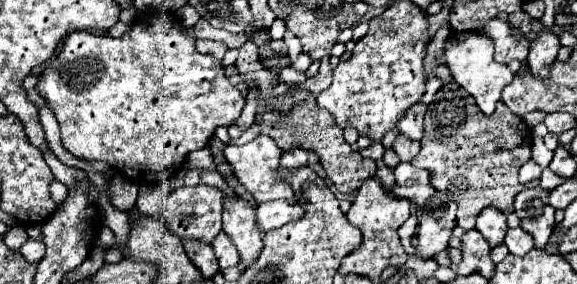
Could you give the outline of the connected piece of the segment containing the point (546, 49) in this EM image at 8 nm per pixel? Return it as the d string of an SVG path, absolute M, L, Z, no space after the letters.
M540 33L536 41L532 41L530 47L530 71L532 75L538 75L540 79L550 77L550 67L556 61L560 49L560 39L552 33Z

